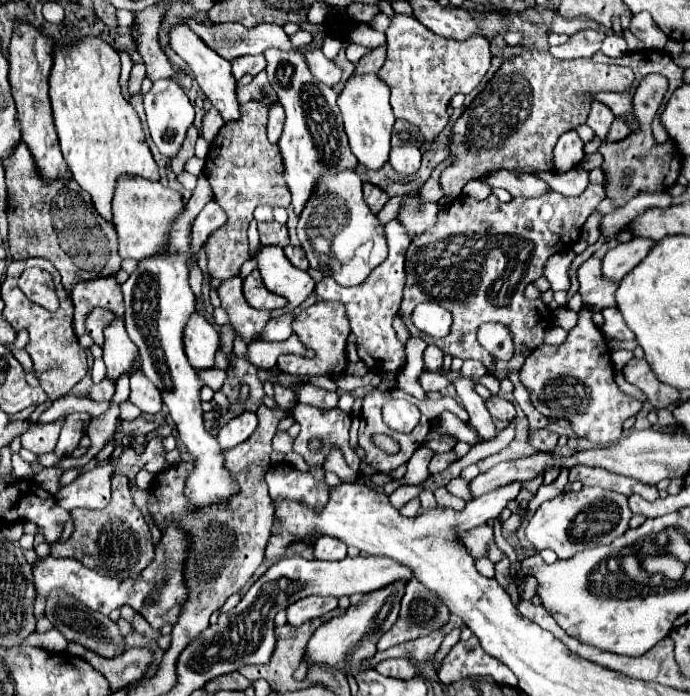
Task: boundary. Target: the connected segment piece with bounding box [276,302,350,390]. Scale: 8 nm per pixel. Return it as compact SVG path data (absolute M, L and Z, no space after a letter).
M336 302L312 304L310 308L302 310L294 318L292 330L294 330L294 334L300 338L300 342L306 348L316 352L314 358L304 358L304 356L296 356L296 354L282 354L282 356L278 356L278 364L276 364L278 370L282 370L284 374L298 376L294 390L298 390L300 384L304 384L310 376L330 376L330 378L336 378L336 376L346 372L346 366L348 366L346 338L350 334L350 324L348 324L348 316L346 316L342 304L336 304Z

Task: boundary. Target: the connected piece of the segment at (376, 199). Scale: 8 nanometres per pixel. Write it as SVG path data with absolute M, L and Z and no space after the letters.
M364 184L364 202L370 206L370 210L374 214L378 214L388 200L390 200L390 196L384 190L380 190L374 184Z

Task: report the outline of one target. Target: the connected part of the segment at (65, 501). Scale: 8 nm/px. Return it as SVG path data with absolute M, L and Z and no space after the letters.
M96 466L84 474L80 474L72 484L64 486L56 500L62 508L74 510L76 506L84 508L104 508L110 500L110 476L114 474L114 466Z

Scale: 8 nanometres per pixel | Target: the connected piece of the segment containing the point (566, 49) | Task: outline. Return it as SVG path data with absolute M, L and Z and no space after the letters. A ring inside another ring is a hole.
M582 28L562 46L550 48L550 54L560 60L580 58L580 56L594 56L604 42L606 32L596 28Z

